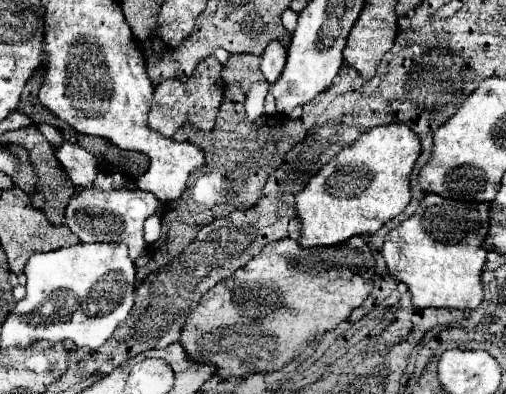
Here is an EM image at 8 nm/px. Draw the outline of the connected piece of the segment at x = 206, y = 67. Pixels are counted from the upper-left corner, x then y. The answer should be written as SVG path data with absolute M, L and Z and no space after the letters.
M212 55L196 66L196 70L186 82L181 82L177 78L160 82L154 90L152 108L148 114L148 126L168 138L182 126L196 126L202 130L212 130L220 102L224 98L222 84L220 84L220 70L222 70L222 64Z

